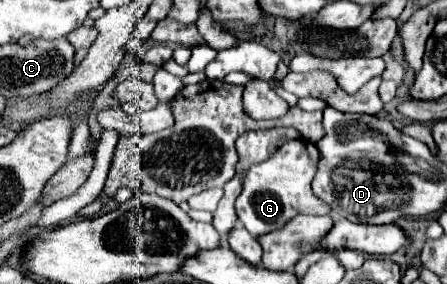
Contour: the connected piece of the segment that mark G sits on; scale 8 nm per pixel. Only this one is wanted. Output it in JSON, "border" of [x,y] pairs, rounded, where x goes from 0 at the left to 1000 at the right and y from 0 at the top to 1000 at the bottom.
{"border":[[[655,489],[638,496],[597,567],[566,581],[553,602],[544,673],[530,694],[526,736],[530,764],[566,835],[629,806],[647,771],[655,771],[655,757],[669,750],[740,757],[740,736],[696,673],[696,637],[709,602],[709,574],[714,574],[709,518],[687,489]]]}

